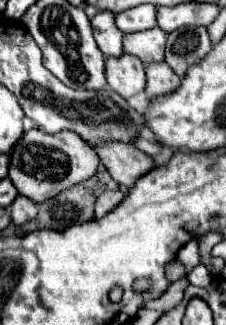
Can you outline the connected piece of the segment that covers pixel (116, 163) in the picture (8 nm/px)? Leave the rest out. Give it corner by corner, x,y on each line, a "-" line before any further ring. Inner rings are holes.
107,142
95,150
99,152
99,160
109,170
109,174
125,188
133,188
141,176
155,168
153,158
137,150
133,144

